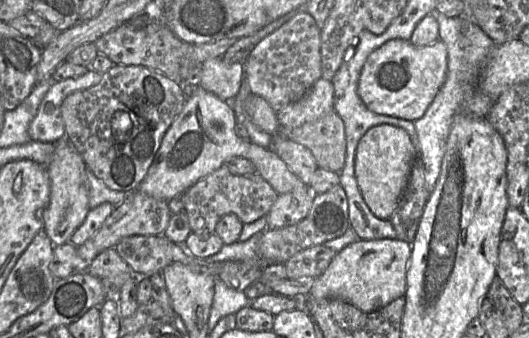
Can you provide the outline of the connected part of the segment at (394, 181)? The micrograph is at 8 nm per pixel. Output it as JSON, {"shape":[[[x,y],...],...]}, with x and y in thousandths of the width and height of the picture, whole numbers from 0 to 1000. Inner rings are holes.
{"shape":[[[718,367],[681,408],[671,456],[671,521],[692,604],[711,642],[735,648],[750,624],[788,464],[773,396],[760,379]]]}

